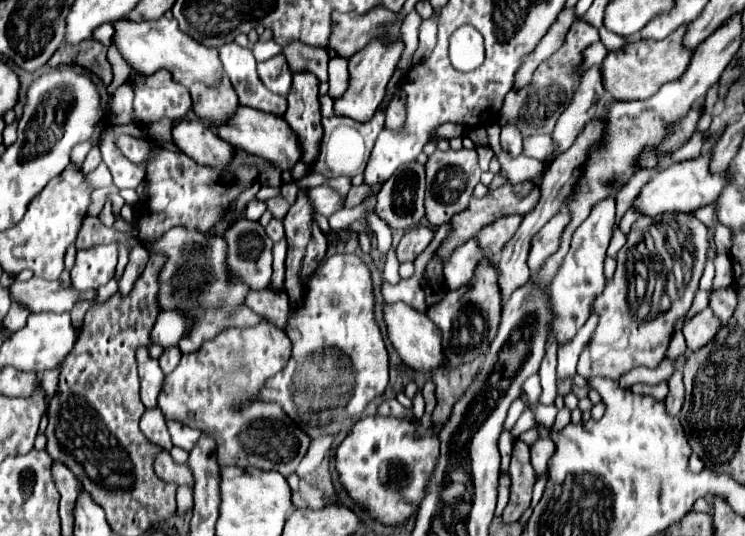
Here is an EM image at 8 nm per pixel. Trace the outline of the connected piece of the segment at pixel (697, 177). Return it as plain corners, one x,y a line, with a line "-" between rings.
700,155
698,159
690,159
690,161
682,161
682,163
674,163
668,169
658,171
640,191
640,195
634,199
632,207
640,213
640,215
648,215
648,217
656,217
660,213
668,213
668,211
696,211
698,207
704,207
708,203
714,203
720,195
720,191
724,189
726,183
726,175
712,175
708,171
708,159
710,155

